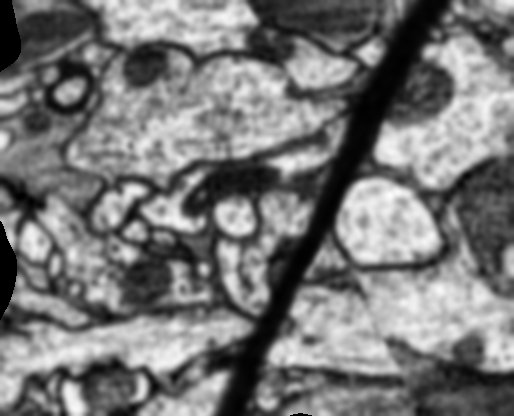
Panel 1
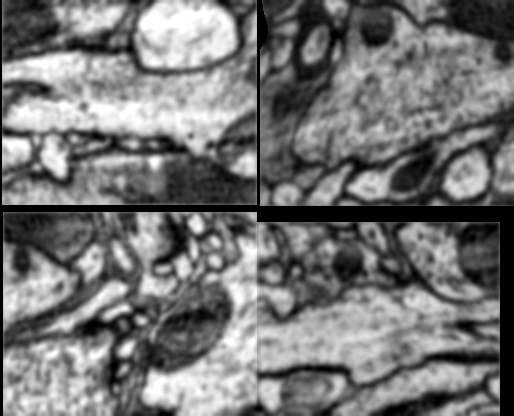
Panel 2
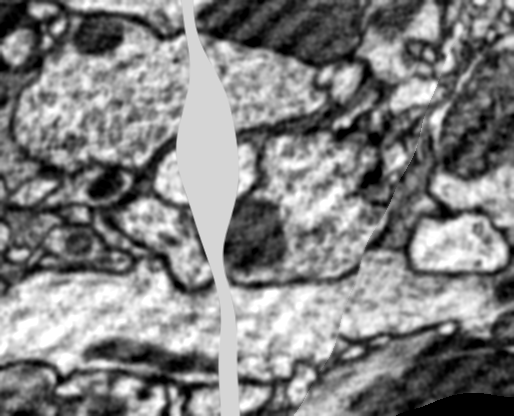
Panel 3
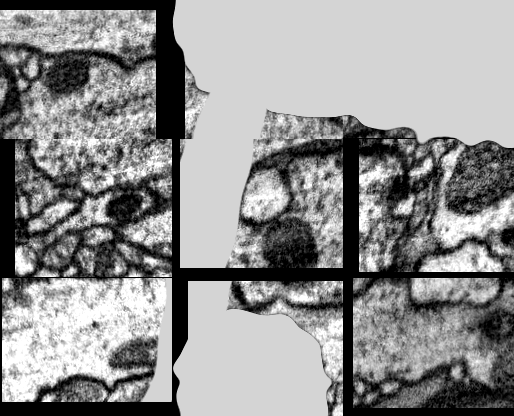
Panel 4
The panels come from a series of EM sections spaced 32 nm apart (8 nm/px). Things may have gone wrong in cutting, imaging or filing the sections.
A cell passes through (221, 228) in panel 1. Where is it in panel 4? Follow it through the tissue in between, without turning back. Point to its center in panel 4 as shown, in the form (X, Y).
(264, 197)

